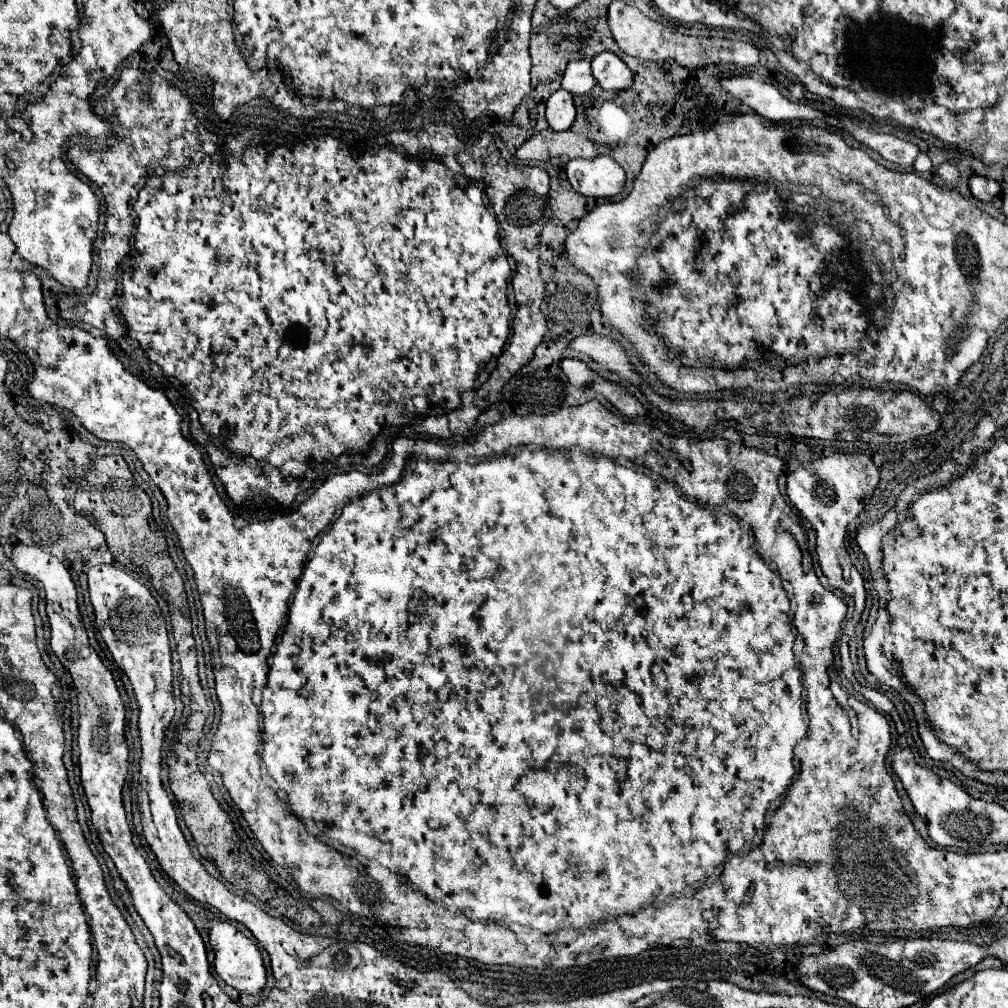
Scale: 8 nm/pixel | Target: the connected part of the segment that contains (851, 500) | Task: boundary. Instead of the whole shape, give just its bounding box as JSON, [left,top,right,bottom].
[787,454,879,636]

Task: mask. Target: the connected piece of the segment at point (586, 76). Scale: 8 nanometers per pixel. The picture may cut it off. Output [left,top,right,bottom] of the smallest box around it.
[563,60,595,94]

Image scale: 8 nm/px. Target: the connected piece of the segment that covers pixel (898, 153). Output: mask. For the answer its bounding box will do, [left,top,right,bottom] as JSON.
[859,130,919,166]

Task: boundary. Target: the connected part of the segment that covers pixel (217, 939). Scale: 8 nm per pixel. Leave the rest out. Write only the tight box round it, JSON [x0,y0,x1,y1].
[209,922,267,994]

